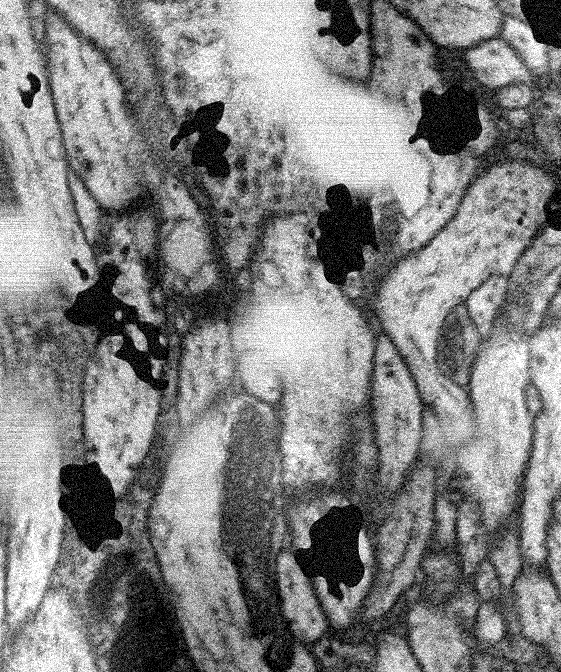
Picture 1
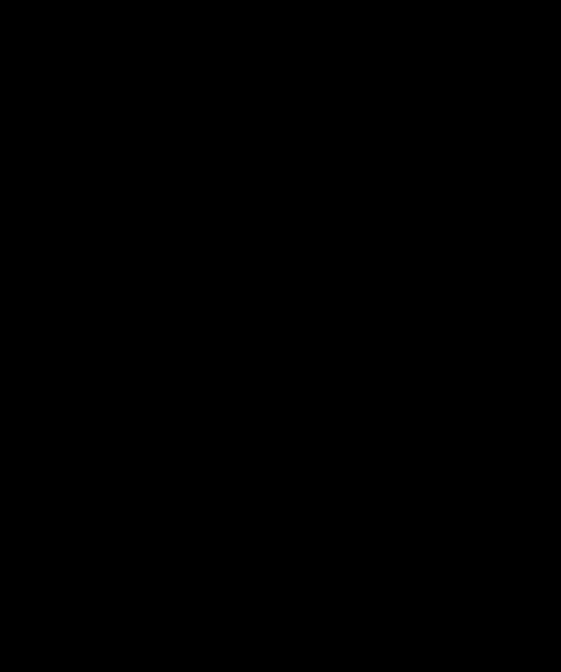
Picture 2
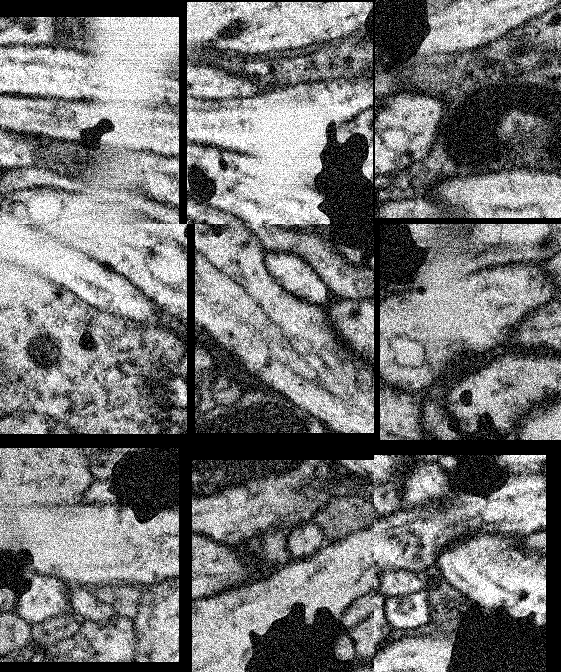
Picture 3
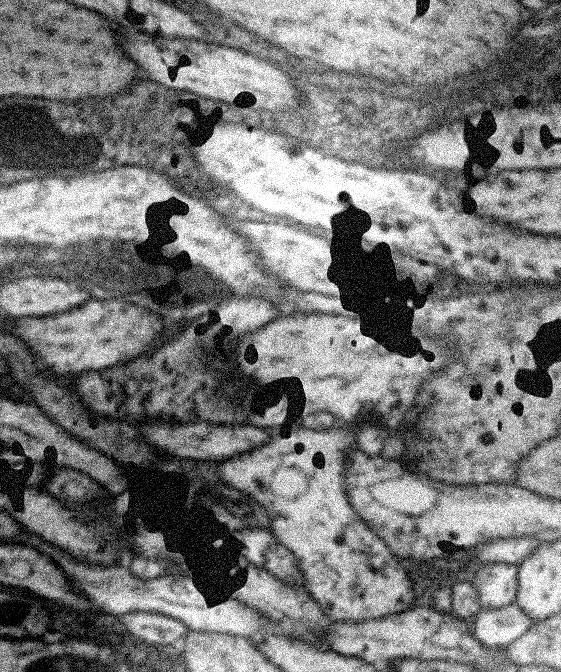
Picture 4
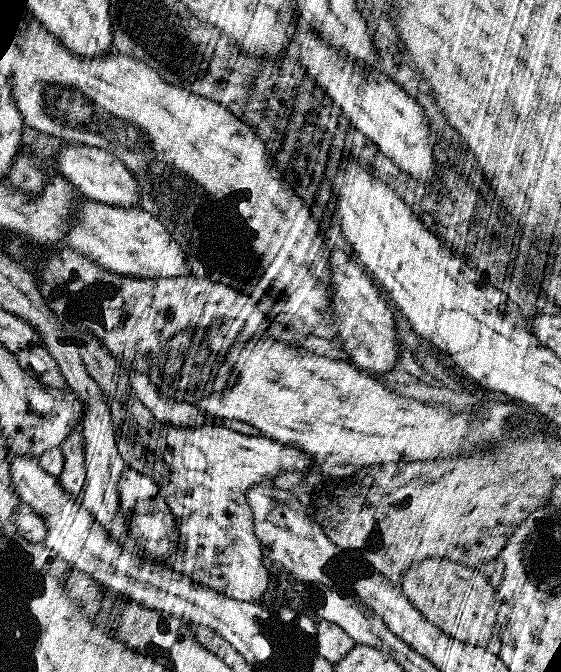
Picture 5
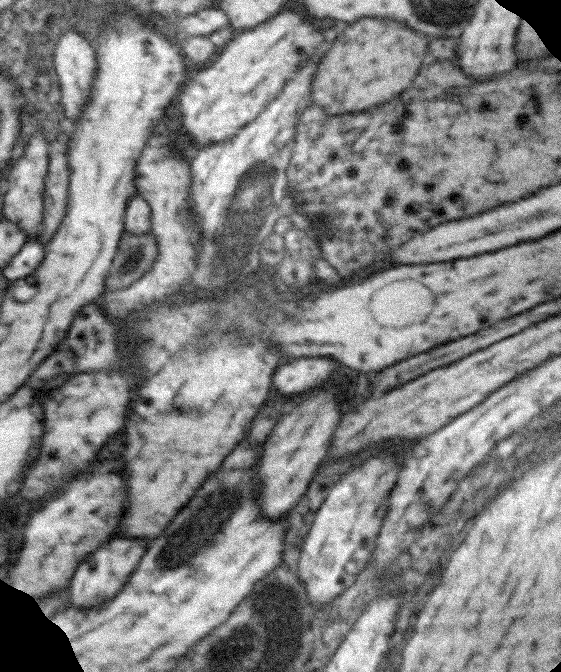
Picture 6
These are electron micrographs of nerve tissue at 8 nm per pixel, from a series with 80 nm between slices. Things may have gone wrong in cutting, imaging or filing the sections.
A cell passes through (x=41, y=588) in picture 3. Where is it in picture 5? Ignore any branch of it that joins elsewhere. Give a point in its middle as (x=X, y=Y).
(x=332, y=641)

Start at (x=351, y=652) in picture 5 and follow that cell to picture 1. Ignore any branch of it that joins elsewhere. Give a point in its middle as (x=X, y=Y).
(x=449, y=5)

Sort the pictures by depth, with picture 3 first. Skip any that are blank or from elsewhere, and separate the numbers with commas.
3, 6, 1, 4, 5

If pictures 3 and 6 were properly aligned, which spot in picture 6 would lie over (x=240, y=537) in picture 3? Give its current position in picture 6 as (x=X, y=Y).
(x=187, y=178)

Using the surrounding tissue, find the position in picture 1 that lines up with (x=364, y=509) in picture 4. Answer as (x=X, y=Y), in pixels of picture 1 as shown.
(x=433, y=216)

